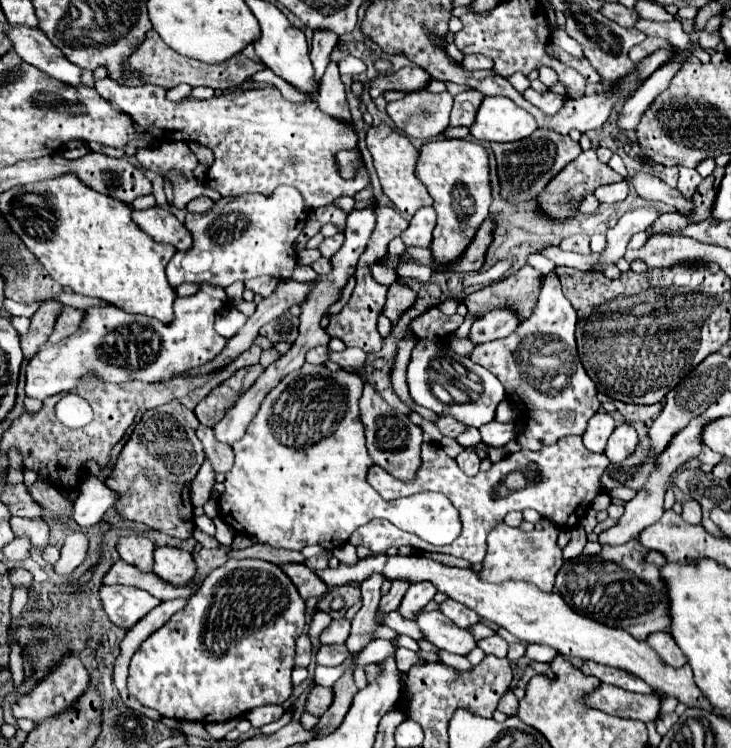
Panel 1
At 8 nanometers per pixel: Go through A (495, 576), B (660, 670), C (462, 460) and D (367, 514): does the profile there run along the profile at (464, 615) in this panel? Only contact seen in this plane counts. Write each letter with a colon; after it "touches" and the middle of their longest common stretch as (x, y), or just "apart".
A: apart
B: touches (466, 606)
C: apart
D: apart

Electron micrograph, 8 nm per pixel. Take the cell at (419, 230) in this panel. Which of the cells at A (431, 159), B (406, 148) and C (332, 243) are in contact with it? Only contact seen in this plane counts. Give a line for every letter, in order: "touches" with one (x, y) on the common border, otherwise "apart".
A: touches (434, 225)
B: touches (418, 210)
C: apart

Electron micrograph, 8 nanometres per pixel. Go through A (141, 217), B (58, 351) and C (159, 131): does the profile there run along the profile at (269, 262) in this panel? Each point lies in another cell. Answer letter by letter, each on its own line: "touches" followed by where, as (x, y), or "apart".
A: touches (190, 232)
B: touches (212, 283)
C: touches (271, 194)

